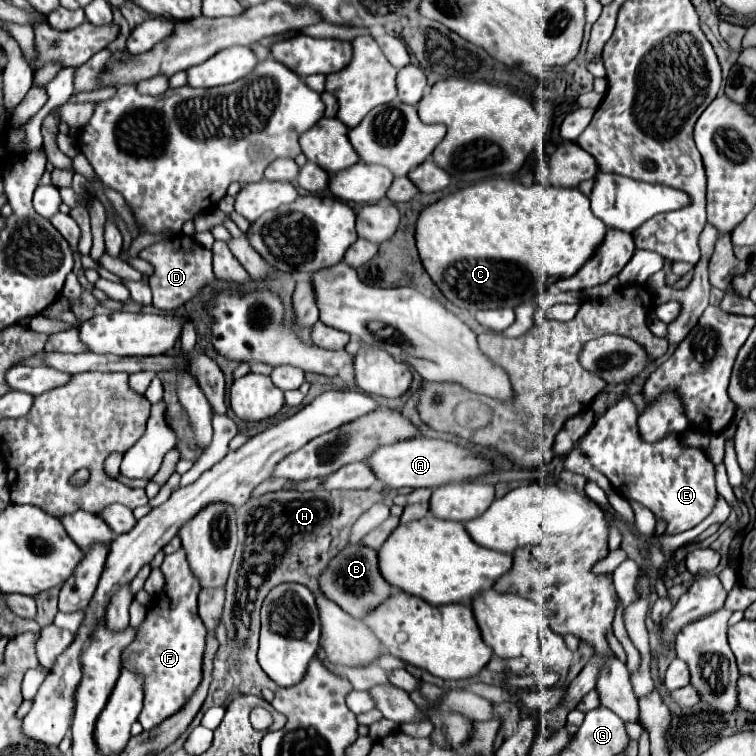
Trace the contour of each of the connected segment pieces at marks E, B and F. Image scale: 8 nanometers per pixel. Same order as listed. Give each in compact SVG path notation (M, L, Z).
M630 398L612 406L588 434L580 440L578 450L588 462L602 472L610 484L626 498L640 502L656 518L666 522L666 534L684 532L702 522L714 508L714 464L704 450L686 446L678 432L668 432L656 442L646 442L638 430L638 410Z
M350 544L344 550L340 550L330 560L330 564L324 568L318 582L320 582L320 590L332 602L336 602L344 612L348 612L350 616L354 616L358 620L364 620L364 616L368 616L372 610L376 610L394 592L394 588L380 574L378 552L364 544Z
M180 548L174 554L168 554L160 566L166 578L164 590L158 594L156 604L146 614L146 620L140 624L140 636L136 636L134 644L128 646L122 652L122 658L128 660L130 668L136 668L140 674L144 674L144 712L140 712L138 722L144 726L144 730L150 730L158 726L168 716L176 714L188 696L196 690L196 686L202 680L202 654L206 644L206 628L198 616L198 594L201 590L200 580L194 576L194 572L188 566L186 552Z

